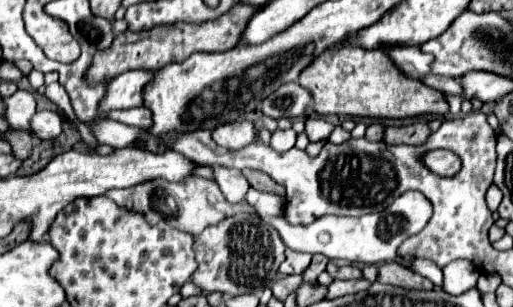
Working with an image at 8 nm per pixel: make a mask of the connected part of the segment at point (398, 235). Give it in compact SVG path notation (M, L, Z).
M404 192L400 194L386 210L366 214L360 218L352 216L334 216L334 214L324 214L310 226L290 226L286 222L284 214L272 216L270 224L278 230L282 242L296 250L296 252L308 252L308 254L324 254L326 258L344 258L354 264L380 264L388 260L396 260L396 248L410 236L418 234L426 222L432 216L432 204L426 200L424 194L420 192Z

